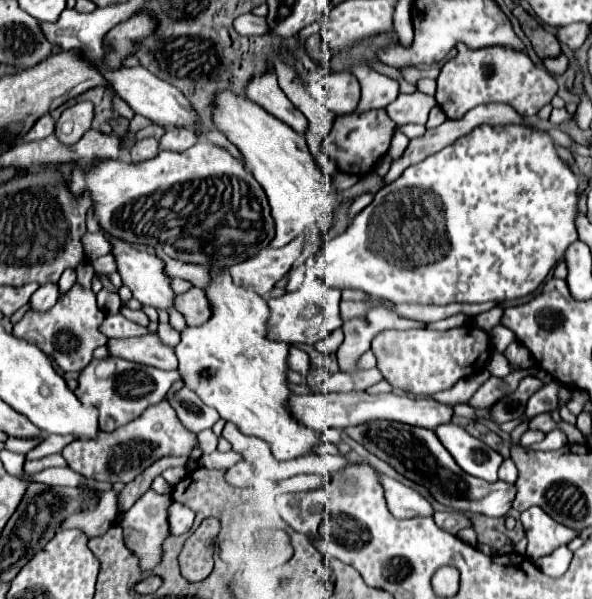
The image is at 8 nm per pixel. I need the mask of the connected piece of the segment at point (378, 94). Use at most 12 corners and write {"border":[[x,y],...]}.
{"border":[[353,67],[361,81],[357,113],[387,107],[399,95],[397,79]]}

